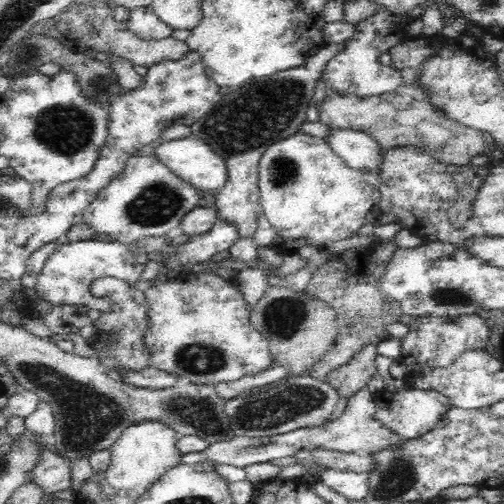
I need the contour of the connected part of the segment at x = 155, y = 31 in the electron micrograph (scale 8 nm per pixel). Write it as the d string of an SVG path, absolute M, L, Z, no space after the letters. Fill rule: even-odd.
M151 5L130 9L127 17L126 29L142 40L162 40L173 33L172 29L158 19Z

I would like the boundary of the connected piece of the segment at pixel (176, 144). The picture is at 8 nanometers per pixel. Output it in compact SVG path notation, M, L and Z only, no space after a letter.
M195 136L168 140L156 147L156 155L175 174L200 190L216 190L227 181L225 158Z

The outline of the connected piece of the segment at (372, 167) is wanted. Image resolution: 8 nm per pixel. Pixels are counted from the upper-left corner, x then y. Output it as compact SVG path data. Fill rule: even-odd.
M334 128L326 141L330 142L334 153L338 153L349 168L380 176L383 148L372 136L364 132Z

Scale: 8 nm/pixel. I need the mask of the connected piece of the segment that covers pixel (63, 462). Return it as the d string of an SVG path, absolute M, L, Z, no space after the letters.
M55 451L42 452L42 462L32 470L32 481L38 481L44 487L44 496L72 489L72 469L68 457Z

